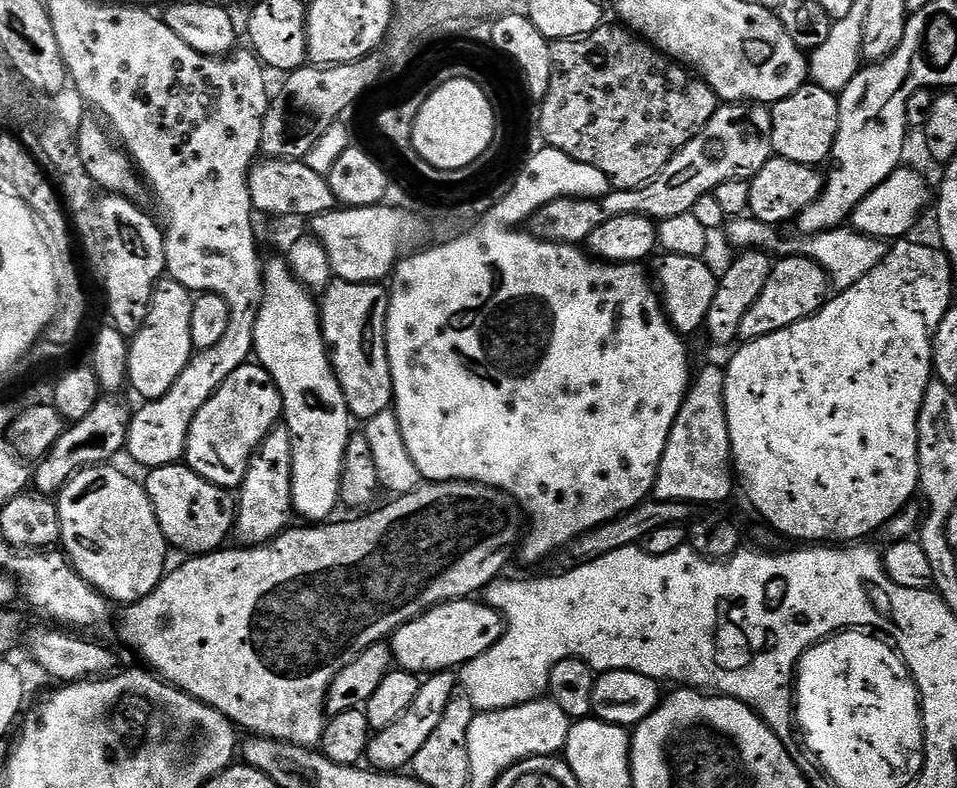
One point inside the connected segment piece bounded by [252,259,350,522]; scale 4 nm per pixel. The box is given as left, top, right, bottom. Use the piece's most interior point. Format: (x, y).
(288, 343)

